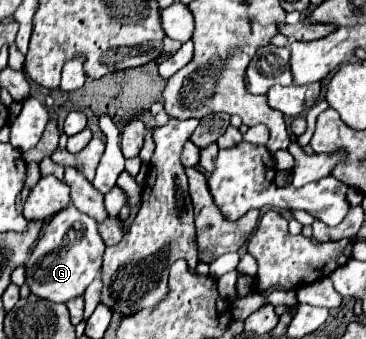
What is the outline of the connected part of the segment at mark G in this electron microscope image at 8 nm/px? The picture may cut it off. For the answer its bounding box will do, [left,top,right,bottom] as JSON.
[27,205,105,303]

